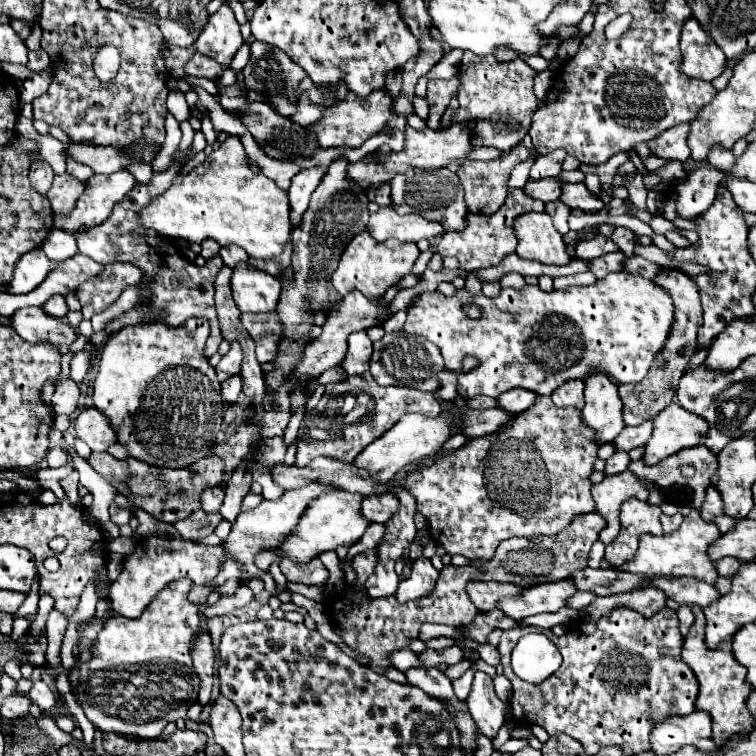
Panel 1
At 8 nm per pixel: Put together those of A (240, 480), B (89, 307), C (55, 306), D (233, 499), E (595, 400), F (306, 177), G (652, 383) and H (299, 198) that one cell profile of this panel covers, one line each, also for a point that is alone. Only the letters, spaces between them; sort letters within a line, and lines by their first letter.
A D
B
C
E
F H
G

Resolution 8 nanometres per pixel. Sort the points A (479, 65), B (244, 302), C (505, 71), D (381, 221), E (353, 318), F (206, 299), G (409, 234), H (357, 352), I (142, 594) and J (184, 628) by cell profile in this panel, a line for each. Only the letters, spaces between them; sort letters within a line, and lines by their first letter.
A C
B
D G
E
F
H
I
J

